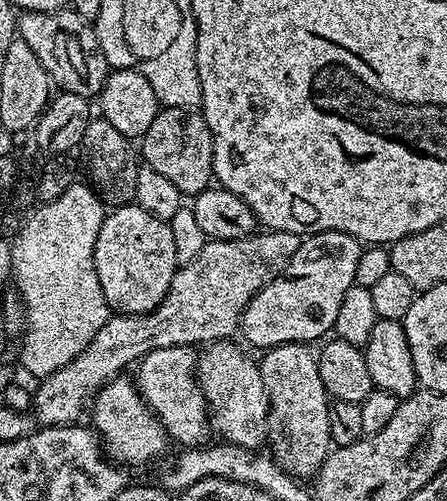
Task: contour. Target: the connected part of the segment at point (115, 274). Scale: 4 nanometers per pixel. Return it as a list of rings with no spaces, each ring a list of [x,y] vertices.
[[[132,201],[105,214],[102,229],[98,229],[98,241],[94,241],[94,269],[98,273],[98,285],[102,285],[102,293],[113,312],[121,315],[144,315],[154,310],[162,297],[166,297],[177,266],[169,220],[146,213],[146,209],[136,206]]]

